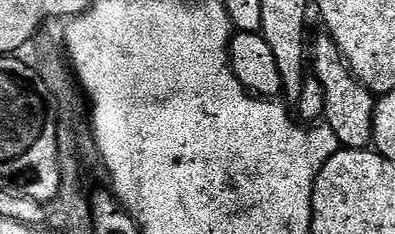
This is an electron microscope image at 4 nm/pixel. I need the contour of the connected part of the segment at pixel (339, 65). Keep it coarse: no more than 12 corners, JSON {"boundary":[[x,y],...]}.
{"boundary":[[337,43],[309,45],[325,124],[344,149],[372,144],[376,94]]}

